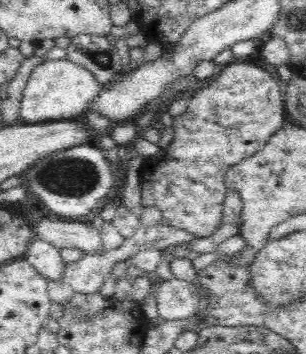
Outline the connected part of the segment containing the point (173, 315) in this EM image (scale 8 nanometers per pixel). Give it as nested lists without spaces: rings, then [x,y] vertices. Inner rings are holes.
[[[175,278],[163,281],[155,294],[158,313],[165,320],[185,320],[198,312],[201,298],[191,282]]]

